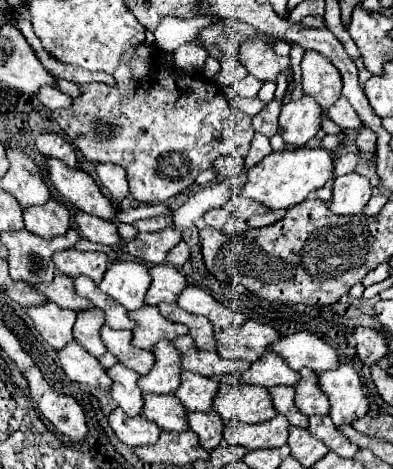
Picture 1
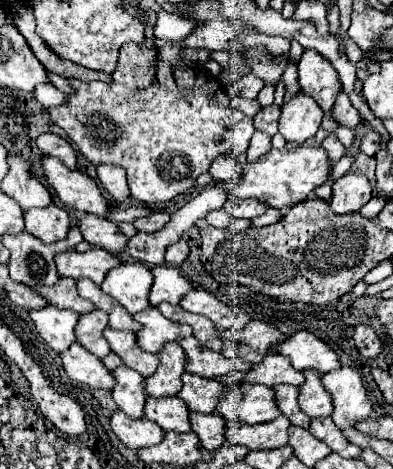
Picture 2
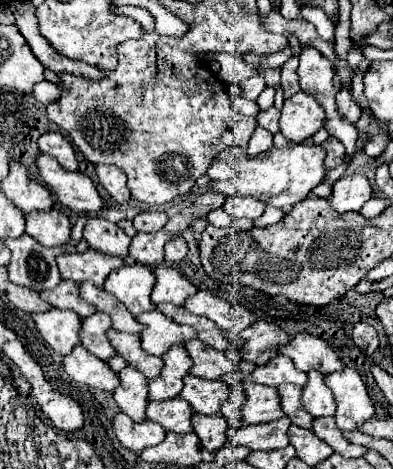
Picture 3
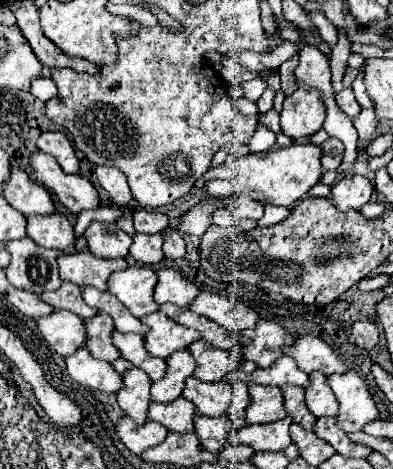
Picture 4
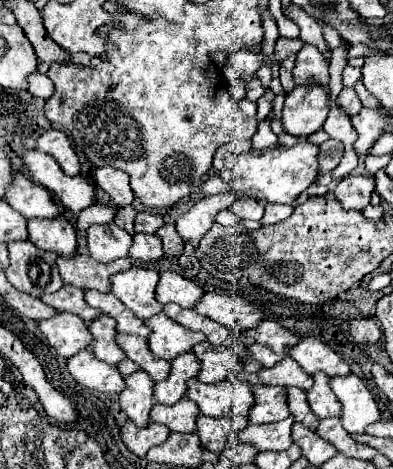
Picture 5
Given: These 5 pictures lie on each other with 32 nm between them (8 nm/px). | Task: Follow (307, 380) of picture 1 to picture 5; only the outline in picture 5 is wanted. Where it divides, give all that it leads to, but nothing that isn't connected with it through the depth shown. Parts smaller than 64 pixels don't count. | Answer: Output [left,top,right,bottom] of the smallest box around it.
[308,372,340,418]

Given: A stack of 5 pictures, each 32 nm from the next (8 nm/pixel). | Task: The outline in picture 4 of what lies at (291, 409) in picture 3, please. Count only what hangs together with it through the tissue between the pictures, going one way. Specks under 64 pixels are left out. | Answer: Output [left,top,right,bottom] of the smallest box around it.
[282,386,316,430]

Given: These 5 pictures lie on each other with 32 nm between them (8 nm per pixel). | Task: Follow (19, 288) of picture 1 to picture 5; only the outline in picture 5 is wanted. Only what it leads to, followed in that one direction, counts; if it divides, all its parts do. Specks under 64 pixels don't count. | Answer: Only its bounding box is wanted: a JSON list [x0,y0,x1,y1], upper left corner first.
[4,286,56,322]

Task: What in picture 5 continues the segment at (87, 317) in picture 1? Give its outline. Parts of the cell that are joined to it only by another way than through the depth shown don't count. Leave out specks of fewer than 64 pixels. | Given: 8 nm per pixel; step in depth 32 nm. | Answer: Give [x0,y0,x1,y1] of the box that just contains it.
[88,314,128,364]

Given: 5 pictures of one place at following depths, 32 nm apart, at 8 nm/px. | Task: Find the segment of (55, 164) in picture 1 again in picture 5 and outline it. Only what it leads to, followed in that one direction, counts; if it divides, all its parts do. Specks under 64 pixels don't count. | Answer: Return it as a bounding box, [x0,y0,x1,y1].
[22,150,94,214]

